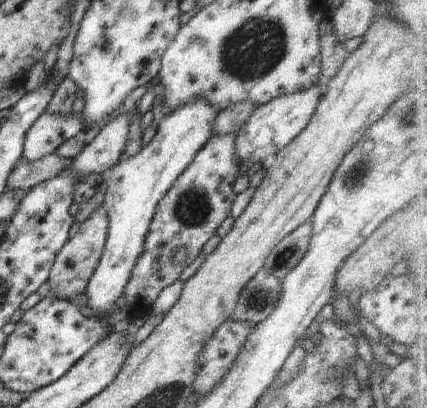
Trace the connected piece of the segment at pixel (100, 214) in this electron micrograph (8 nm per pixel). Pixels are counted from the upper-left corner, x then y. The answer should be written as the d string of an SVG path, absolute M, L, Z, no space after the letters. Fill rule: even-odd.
M102 204L84 222L80 223L79 230L74 234L74 237L67 240L56 255L47 280L52 296L68 300L69 297L82 294L86 290L88 281L98 266L101 252L104 250L108 229L109 216L106 207Z

